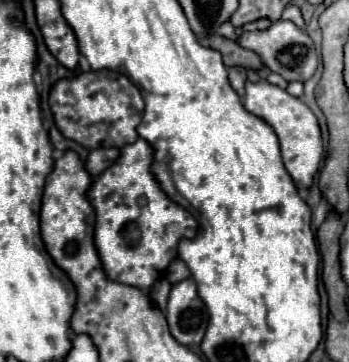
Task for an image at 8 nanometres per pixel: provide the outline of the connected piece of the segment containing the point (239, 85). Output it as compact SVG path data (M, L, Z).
M231 67L229 69L229 83L239 97L245 95L245 81L247 81L247 71L243 67Z

